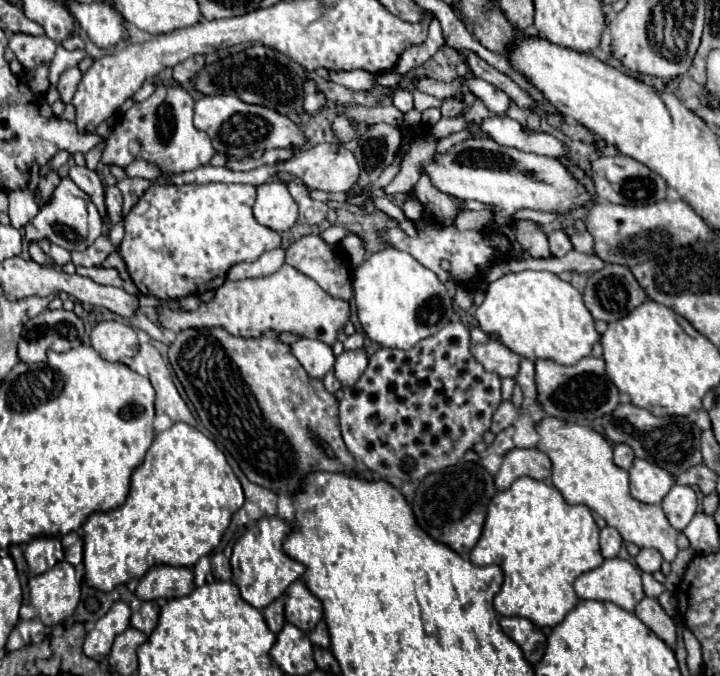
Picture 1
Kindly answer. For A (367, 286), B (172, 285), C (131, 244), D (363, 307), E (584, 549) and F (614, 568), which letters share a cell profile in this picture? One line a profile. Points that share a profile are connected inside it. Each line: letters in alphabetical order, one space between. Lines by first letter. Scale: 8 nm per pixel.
A D
B C
E
F

